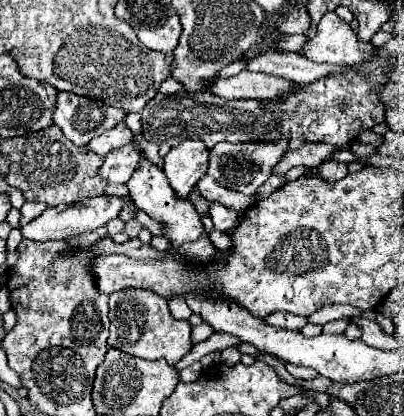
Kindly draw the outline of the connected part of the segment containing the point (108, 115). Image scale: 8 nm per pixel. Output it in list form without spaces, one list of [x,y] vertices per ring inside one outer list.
[[[59,92],[55,124],[75,146],[85,146],[105,130],[113,128],[117,122],[123,122],[125,114],[125,110],[115,110],[97,100]]]

